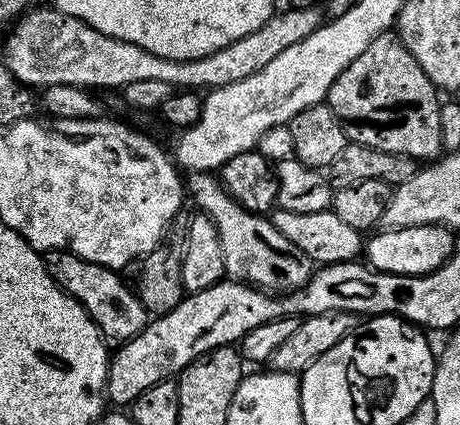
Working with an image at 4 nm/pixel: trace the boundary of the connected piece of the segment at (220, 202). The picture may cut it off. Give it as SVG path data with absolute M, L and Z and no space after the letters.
M190 171L185 178L185 190L198 205L197 208L215 224L220 254L230 279L248 282L249 285L276 294L285 294L305 285L312 274L313 263L275 228L272 219L244 209L230 197L220 179L208 171Z

